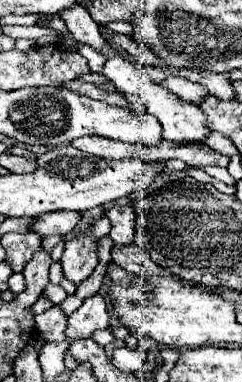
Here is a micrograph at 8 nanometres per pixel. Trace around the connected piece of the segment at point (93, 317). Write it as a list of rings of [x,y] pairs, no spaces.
[[[96,292],[88,296],[82,306],[68,318],[68,328],[66,328],[66,340],[72,342],[76,338],[88,338],[92,336],[94,330],[108,328],[110,324],[110,314],[106,310],[104,298]]]

